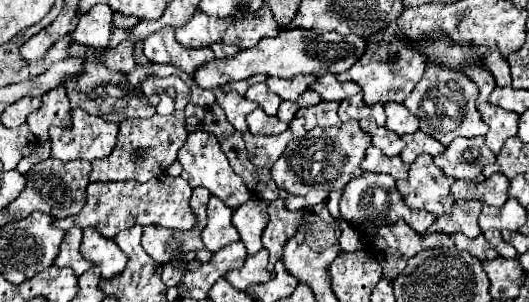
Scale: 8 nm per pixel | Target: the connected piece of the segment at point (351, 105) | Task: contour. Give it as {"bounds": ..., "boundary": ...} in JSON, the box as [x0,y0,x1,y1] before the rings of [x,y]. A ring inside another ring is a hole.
{"bounds":[339,93,385,125],"boundary":[[[357,93],[357,95],[351,97],[351,99],[341,101],[341,107],[339,107],[339,119],[341,119],[343,123],[345,123],[345,121],[351,121],[351,119],[359,121],[359,119],[363,119],[363,117],[373,117],[373,115],[379,117],[379,125],[385,123],[383,107],[381,107],[381,105],[377,105],[375,109],[367,107],[365,101],[363,101],[363,95],[361,95],[361,93]]]}

